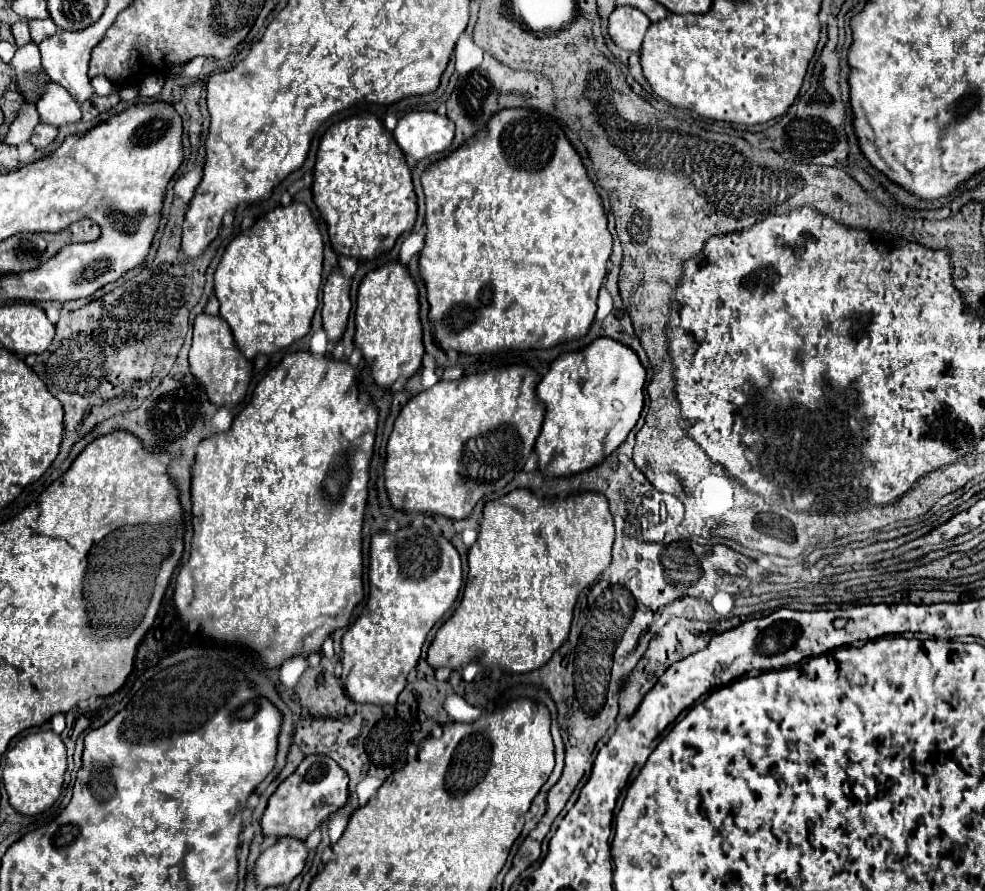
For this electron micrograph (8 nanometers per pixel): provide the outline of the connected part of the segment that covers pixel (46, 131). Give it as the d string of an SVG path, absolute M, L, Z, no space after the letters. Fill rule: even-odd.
M40 122L40 124L34 128L34 134L32 134L30 142L32 142L38 150L44 150L56 136L58 136L58 128L56 128L56 126L48 126L48 124L42 124L42 122Z

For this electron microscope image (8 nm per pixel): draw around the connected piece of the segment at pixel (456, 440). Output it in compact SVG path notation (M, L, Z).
M510 364L510 366L492 368L488 372L462 376L458 380L440 380L432 388L422 390L420 394L410 398L408 404L398 414L398 418L394 422L394 430L392 430L392 434L388 438L388 446L386 446L388 456L386 456L386 464L384 464L384 476L386 476L386 490L388 490L388 496L390 496L390 502L394 504L394 508L406 510L406 512L432 512L432 514L442 514L452 520L462 520L472 512L474 504L482 496L504 488L516 476L516 472L520 472L524 468L530 452L534 450L534 442L536 442L542 422L544 422L544 404L536 396L536 386L538 386L538 374L534 368L530 368L526 364Z

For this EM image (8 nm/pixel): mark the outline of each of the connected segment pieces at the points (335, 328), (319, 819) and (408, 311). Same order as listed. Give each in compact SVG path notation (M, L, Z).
M334 268L334 272L326 280L322 320L324 320L324 330L328 332L328 340L338 340L346 330L348 314L352 308L350 284L352 280L344 276L340 268Z
M308 756L300 762L294 774L290 774L278 790L270 796L266 812L262 816L264 836L294 836L306 840L306 836L316 830L332 812L342 808L348 800L348 774L332 762L328 756Z
M392 260L368 272L358 288L356 300L356 336L354 342L362 348L364 358L372 366L372 376L378 386L390 388L400 376L410 378L422 364L422 324L418 286L408 268Z

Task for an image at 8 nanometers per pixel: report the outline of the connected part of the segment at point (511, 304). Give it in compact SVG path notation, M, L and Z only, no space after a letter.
M504 108L498 110L480 134L472 136L464 146L448 154L446 158L426 166L422 174L422 186L426 194L426 244L420 252L420 274L426 282L430 302L430 326L438 346L448 352L484 354L498 352L500 348L550 348L558 342L580 338L588 332L596 316L598 290L606 276L606 262L612 254L612 236L608 232L608 218L602 206L602 198L596 192L580 154L566 138L562 126L536 108Z

